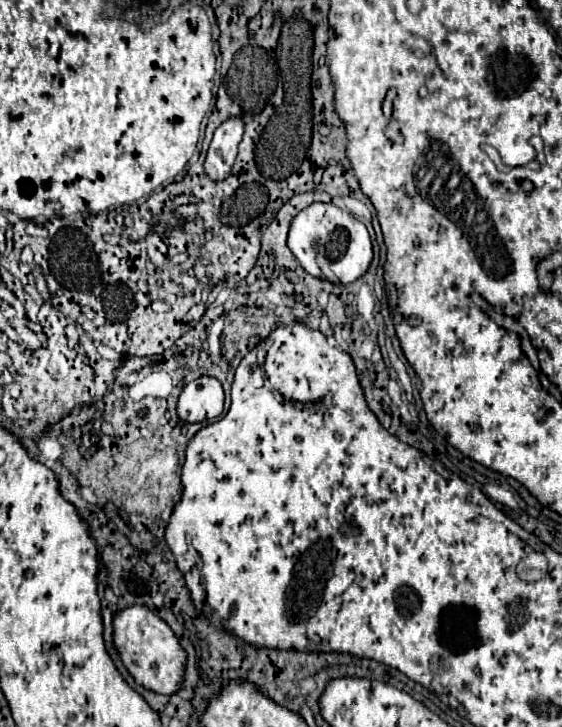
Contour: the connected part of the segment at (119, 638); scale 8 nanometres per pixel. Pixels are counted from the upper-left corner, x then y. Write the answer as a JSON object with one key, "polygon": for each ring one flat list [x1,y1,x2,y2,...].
{"polygon":[[133,605,117,613,113,625,113,641,121,655,121,661,139,685,161,695,175,695,179,689,183,689,187,653,171,627,161,617,157,617,151,609,143,605]]}

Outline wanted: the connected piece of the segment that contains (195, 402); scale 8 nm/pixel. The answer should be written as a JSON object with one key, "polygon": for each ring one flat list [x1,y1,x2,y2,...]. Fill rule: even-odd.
{"polygon":[[203,376,184,386,178,402,177,414,185,423,201,423,217,419,223,411,223,387,217,379]]}

